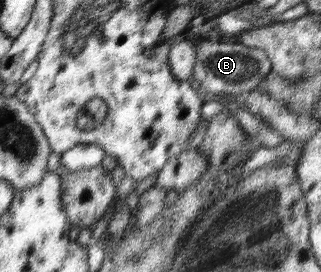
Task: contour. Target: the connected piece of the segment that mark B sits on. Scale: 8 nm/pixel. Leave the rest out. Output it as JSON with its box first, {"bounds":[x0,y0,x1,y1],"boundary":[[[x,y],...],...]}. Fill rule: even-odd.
{"bounds":[192,37,272,95],"boundary":[[[209,37],[201,39],[196,45],[196,63],[192,77],[200,87],[210,93],[226,93],[240,95],[248,93],[260,86],[272,71],[272,63],[262,49],[248,47],[240,43],[211,42]]]}

